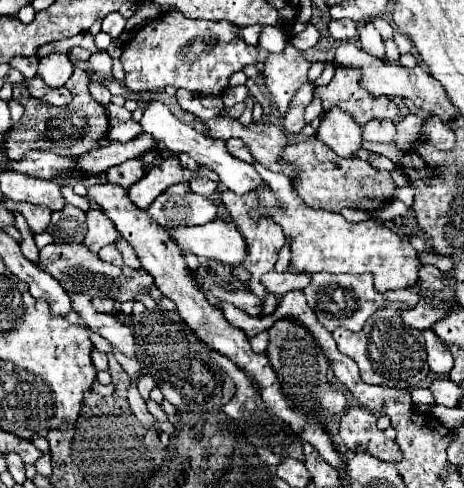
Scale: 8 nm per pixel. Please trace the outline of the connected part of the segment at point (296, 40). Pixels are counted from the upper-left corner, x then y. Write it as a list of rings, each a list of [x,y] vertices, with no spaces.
[[[308,22],[306,28],[304,28],[300,34],[292,36],[292,44],[294,44],[298,50],[308,50],[308,48],[312,48],[312,46],[318,42],[318,38],[320,38],[320,34],[318,34],[316,26],[314,26],[312,22]]]

